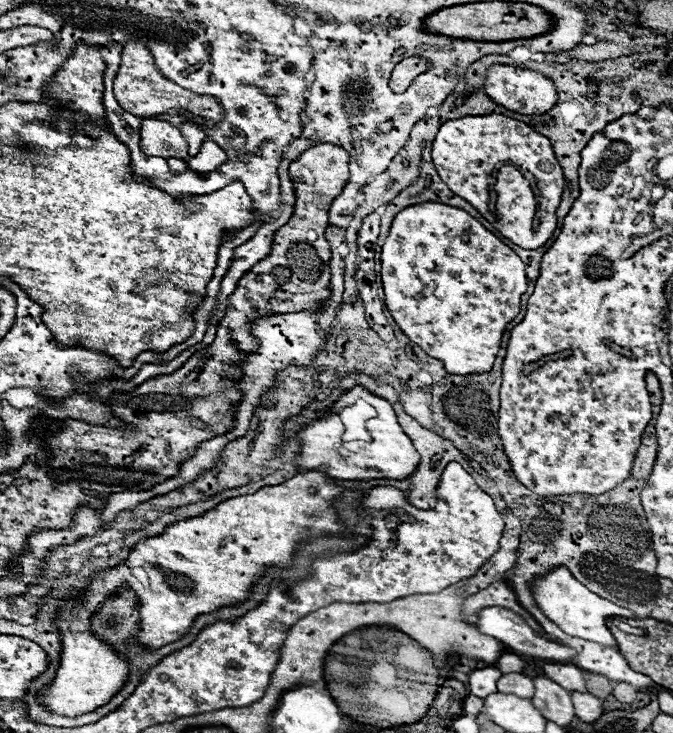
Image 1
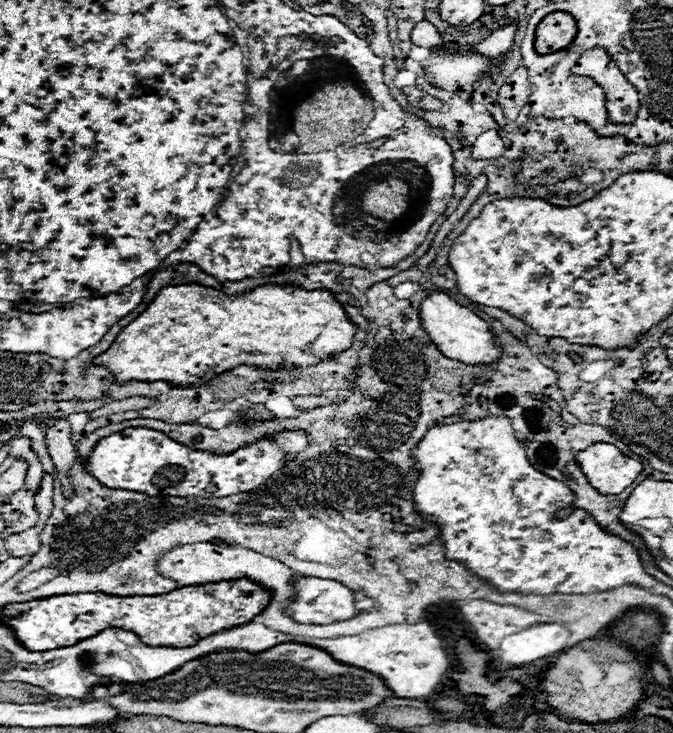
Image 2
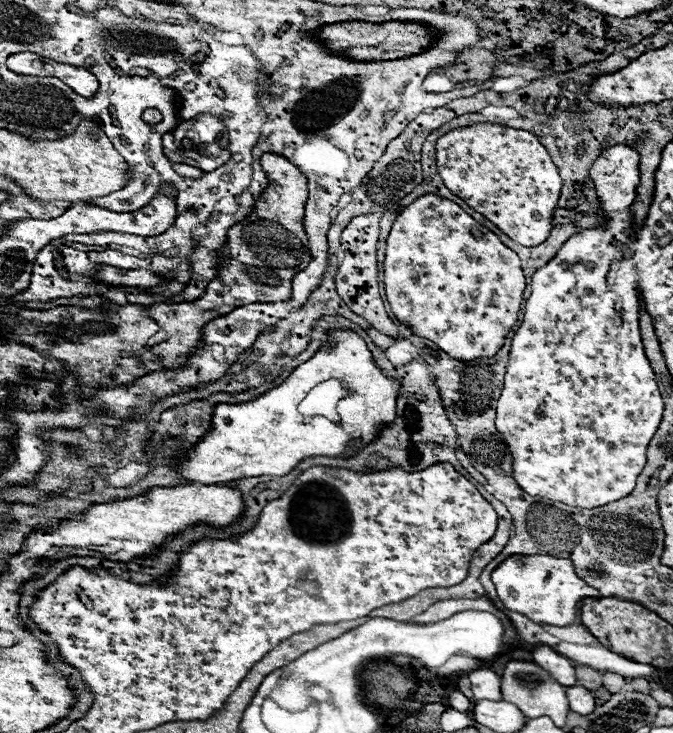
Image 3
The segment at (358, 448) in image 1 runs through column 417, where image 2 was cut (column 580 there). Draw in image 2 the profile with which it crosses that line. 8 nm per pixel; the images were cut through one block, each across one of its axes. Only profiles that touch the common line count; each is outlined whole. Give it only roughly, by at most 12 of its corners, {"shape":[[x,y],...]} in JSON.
{"shape":[[608,442],[576,454],[600,494],[620,494],[642,464]]}

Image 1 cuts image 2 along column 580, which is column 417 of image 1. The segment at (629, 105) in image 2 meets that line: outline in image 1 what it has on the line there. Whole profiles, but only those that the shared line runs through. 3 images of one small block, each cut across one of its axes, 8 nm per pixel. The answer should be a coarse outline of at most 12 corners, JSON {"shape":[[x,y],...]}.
{"shape":[[422,56],[404,58],[392,72],[390,88],[404,92],[430,62]]}

